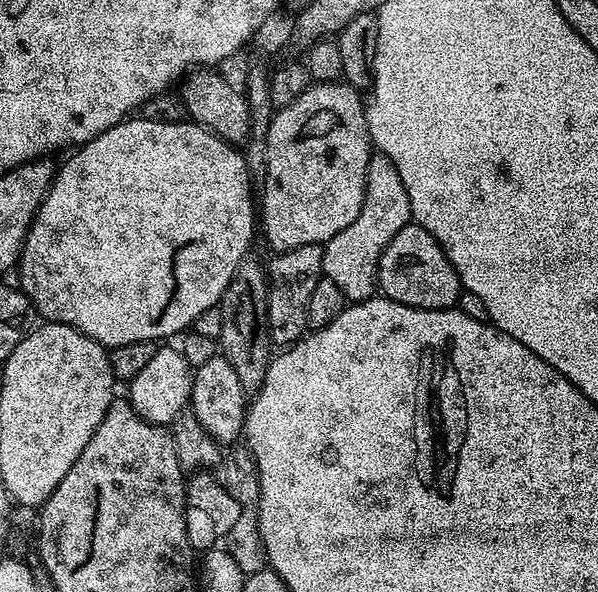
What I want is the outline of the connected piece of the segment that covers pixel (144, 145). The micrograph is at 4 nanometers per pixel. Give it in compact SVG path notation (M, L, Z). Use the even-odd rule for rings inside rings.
M128 117L113 128L101 132L101 136L83 143L64 166L60 165L56 169L51 186L28 228L23 252L17 263L18 285L44 319L77 328L105 348L133 344L137 340L155 342L166 334L179 336L194 327L201 312L209 312L209 308L220 305L222 294L229 288L238 266L248 257L250 250L247 249L255 238L255 230L257 234L257 198L251 195L253 185L244 155L234 145L191 120L158 122L155 118L139 117Z

